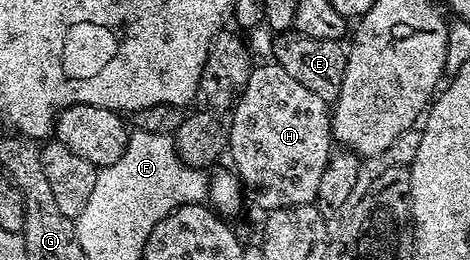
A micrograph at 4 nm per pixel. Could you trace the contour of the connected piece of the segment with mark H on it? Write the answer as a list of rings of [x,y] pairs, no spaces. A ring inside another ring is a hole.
[[[278,62],[271,64],[258,63],[253,69],[253,73],[249,76],[248,82],[245,83],[245,89],[241,92],[241,97],[235,101],[234,112],[231,112],[231,134],[228,155],[233,156],[232,167],[235,169],[236,175],[239,177],[242,185],[246,189],[253,188],[253,192],[257,195],[259,203],[265,207],[265,210],[275,208],[290,208],[291,206],[299,206],[300,204],[312,204],[318,198],[321,192],[321,184],[326,183],[327,173],[329,171],[329,158],[335,148],[333,138],[333,117],[331,115],[330,105],[323,98],[319,98],[319,94],[313,94],[311,90],[307,90],[307,86],[303,86],[303,82],[297,82],[295,78],[291,78],[291,74],[287,74],[287,70],[283,70],[283,66]]]

